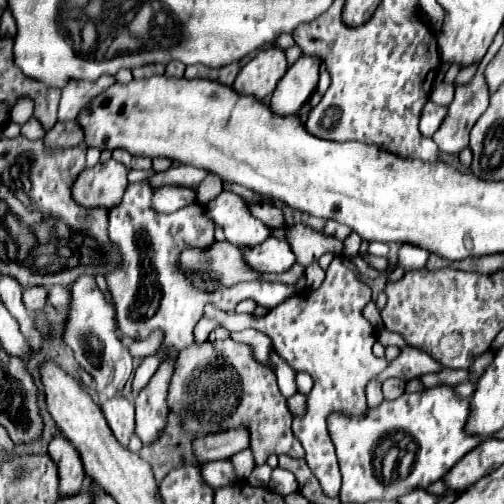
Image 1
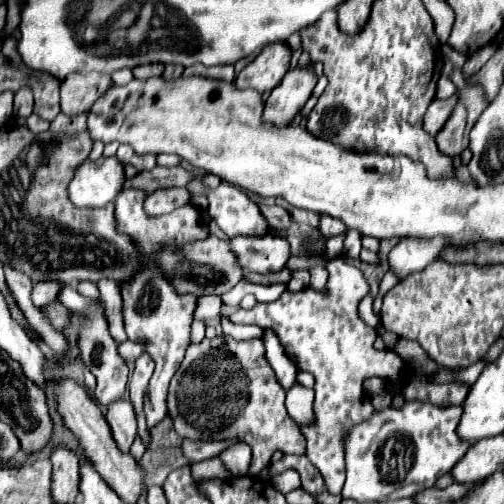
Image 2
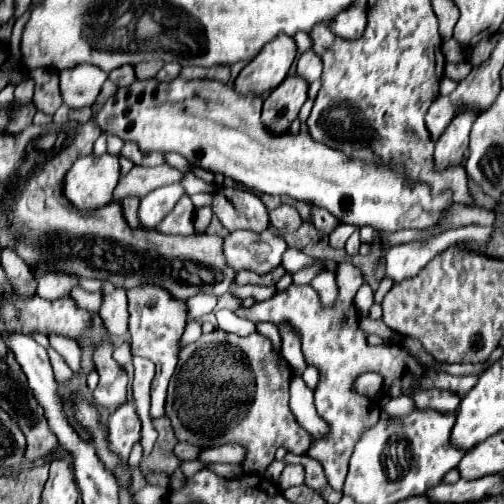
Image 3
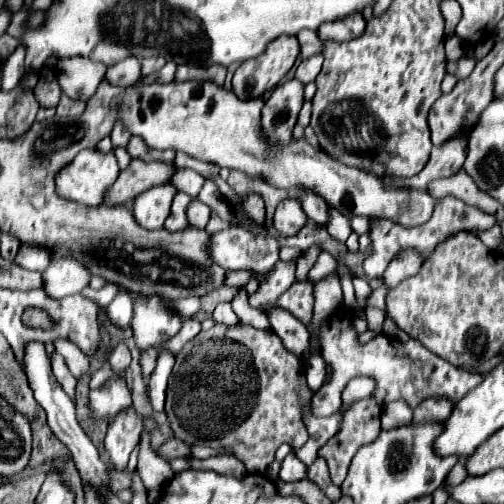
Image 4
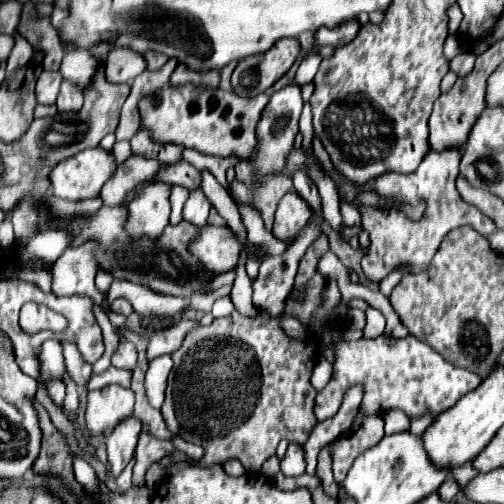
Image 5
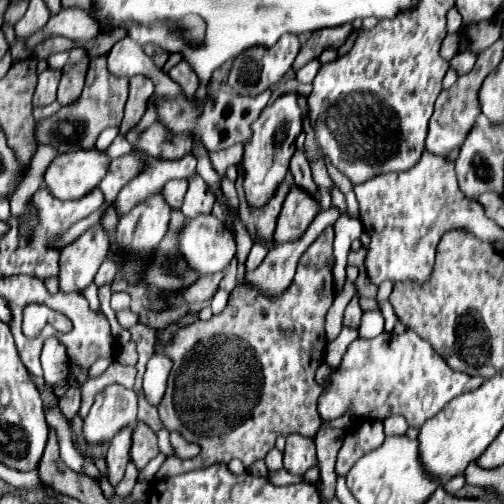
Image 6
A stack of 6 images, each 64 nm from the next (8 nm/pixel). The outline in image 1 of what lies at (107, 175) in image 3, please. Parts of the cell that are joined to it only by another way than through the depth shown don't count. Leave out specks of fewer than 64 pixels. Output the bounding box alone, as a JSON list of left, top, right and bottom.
[72,158,128,208]

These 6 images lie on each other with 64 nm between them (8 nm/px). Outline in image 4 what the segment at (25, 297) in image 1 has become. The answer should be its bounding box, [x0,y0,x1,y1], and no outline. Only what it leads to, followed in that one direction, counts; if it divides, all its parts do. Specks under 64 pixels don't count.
[42,256,90,298]

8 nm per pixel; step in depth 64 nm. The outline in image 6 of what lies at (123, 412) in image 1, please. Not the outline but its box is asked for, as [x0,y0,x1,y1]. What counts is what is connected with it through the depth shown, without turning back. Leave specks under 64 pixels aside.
[106,428,132,486]

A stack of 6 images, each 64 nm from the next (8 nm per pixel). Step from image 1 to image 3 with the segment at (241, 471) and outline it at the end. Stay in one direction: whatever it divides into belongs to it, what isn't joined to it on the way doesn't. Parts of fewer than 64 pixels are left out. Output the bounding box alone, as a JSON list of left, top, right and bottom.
[198,444,244,464]

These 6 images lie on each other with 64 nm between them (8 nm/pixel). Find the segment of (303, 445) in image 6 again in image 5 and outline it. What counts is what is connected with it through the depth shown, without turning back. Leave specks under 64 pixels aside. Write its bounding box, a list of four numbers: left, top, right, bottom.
[280,442,306,476]

